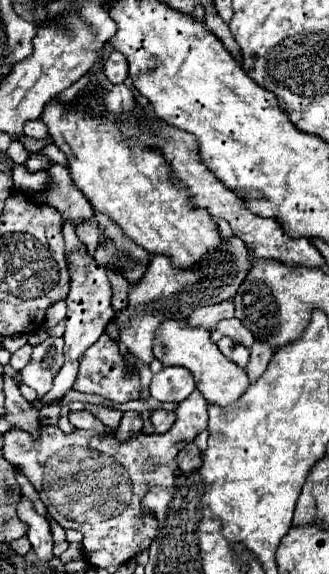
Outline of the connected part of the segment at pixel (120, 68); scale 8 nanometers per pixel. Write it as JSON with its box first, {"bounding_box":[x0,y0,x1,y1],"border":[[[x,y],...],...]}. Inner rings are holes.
{"bounding_box":[105,50,127,84],"border":[[[113,50],[105,62],[105,74],[113,84],[121,84],[127,78],[127,58],[121,52]]]}

